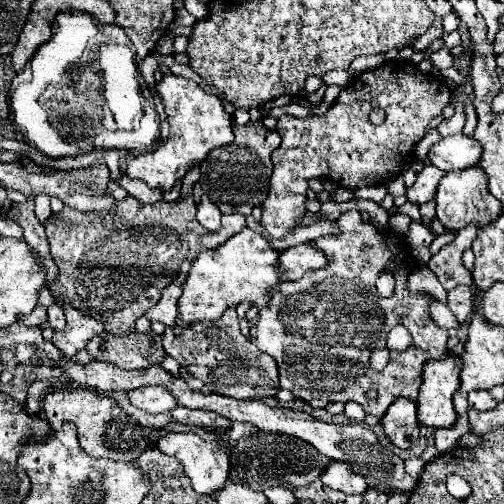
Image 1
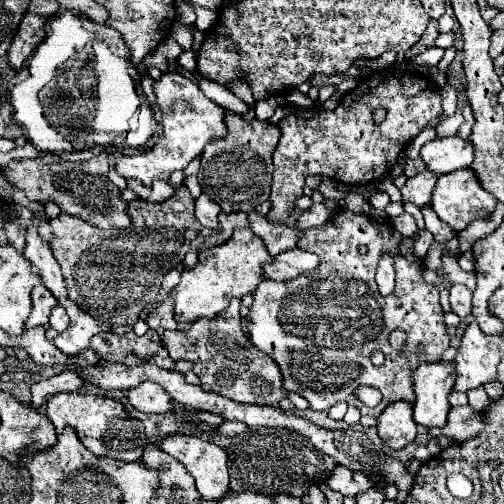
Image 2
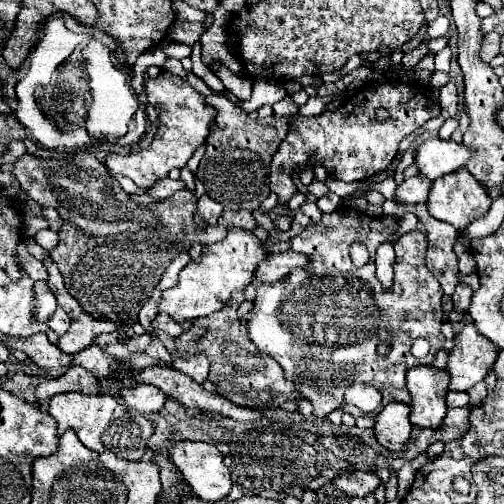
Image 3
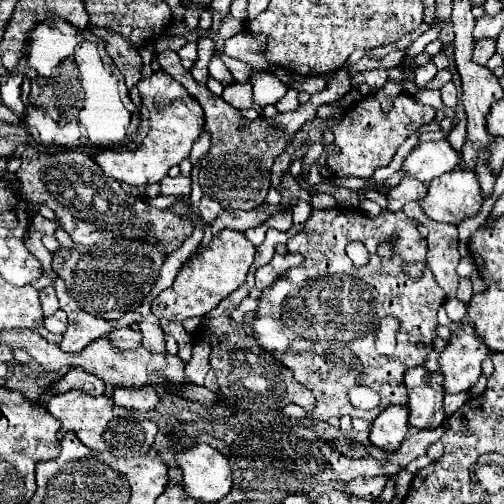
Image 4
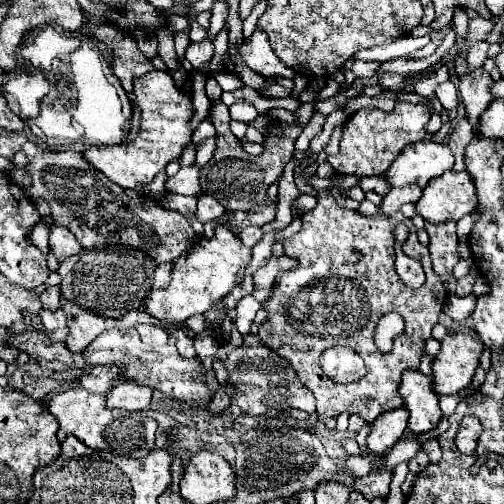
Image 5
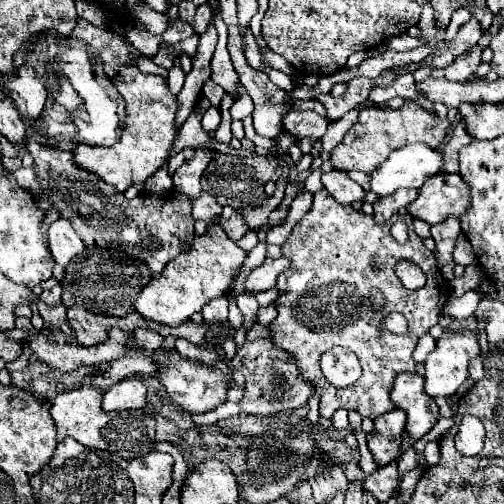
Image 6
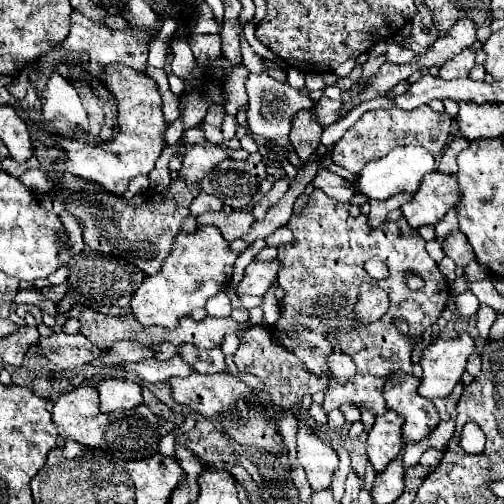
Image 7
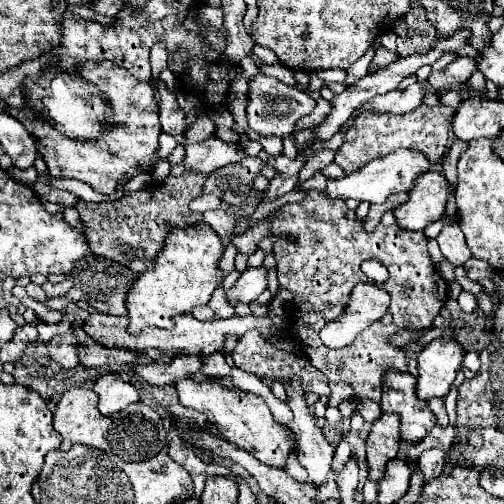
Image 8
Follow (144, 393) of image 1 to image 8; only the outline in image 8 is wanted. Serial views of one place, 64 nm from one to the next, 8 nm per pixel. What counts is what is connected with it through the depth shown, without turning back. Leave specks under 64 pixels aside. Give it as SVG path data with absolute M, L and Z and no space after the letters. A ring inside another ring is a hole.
M104 374L96 380L94 392L100 396L100 412L114 414L124 410L126 406L138 402L138 390L130 382L122 382L116 374Z

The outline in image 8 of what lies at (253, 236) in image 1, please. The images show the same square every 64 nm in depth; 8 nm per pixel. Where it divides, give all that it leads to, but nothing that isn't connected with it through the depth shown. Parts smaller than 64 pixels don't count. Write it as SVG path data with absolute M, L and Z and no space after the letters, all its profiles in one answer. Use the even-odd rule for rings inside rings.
M196 224L188 228L172 228L172 234L164 242L160 256L156 258L154 270L138 276L126 298L130 316L130 332L140 332L144 326L174 328L174 316L188 314L194 306L204 306L212 292L222 286L224 272L218 262L224 254L222 238L208 226Z

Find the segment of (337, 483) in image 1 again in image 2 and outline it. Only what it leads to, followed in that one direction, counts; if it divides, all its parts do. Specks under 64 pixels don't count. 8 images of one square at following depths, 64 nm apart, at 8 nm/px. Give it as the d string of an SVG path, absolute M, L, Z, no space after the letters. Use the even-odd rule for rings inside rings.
M336 466L334 472L326 478L326 486L330 490L342 492L344 496L358 496L358 494L366 492L368 488L372 488L374 482L360 472L352 472L346 466Z

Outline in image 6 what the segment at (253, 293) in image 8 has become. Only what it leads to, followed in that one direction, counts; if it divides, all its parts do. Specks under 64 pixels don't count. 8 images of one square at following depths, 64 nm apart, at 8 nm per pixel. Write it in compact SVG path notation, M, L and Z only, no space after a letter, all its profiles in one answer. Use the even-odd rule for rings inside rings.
M280 256L280 258L266 258L266 262L258 268L254 268L246 280L248 292L262 292L270 290L276 286L276 278L280 272L284 272L290 266L290 260Z

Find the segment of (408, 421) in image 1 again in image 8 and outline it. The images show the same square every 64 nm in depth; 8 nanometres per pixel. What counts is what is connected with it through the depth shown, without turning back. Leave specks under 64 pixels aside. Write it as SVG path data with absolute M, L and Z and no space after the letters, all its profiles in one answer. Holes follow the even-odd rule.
M382 414L374 424L366 440L366 460L370 466L370 478L380 480L388 460L396 458L400 448L400 432L398 432L400 416Z

